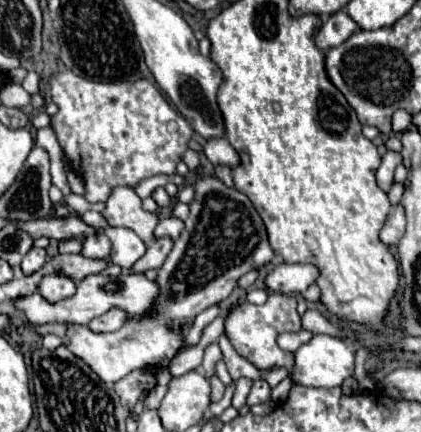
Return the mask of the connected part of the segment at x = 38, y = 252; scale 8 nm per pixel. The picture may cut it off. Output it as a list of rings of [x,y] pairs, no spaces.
[[[33,246],[33,248],[23,256],[23,264],[21,264],[23,274],[33,274],[33,272],[41,270],[45,262],[47,262],[47,252],[45,252],[43,248],[35,248],[35,246]]]

